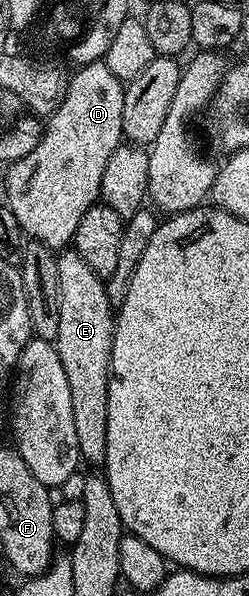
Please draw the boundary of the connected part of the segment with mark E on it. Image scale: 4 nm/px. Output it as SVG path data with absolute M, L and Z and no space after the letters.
M68 247L57 256L58 291L58 335L55 339L58 359L66 370L66 379L70 382L70 403L74 407L74 428L78 434L78 447L81 458L92 467L99 466L106 455L106 407L108 406L108 379L112 376L112 330L114 328L114 307L108 298L105 278L99 277L86 264L86 259L78 255L75 249Z

